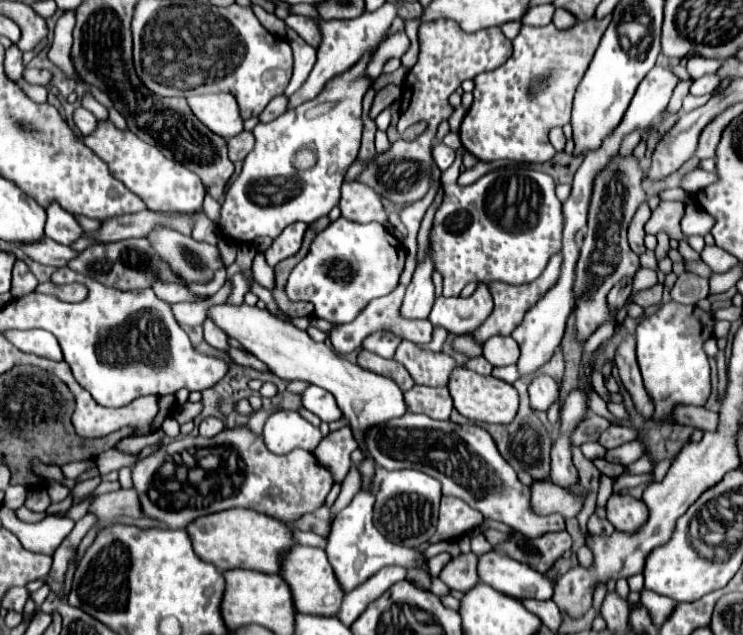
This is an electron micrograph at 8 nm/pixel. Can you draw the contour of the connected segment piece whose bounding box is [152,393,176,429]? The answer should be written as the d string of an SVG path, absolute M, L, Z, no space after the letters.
M170 393L168 397L158 397L158 405L160 405L160 411L156 415L156 419L152 421L152 429L160 429L162 421L174 411L174 403L176 403L176 397Z

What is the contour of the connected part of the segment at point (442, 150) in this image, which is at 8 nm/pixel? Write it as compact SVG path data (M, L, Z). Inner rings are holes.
M436 143L434 149L432 149L432 157L434 157L434 163L440 167L440 171L446 171L454 163L456 151L450 149L450 147L446 147L444 143L440 143L440 145Z

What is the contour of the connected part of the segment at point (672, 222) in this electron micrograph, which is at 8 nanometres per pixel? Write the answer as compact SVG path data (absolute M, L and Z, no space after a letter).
M662 201L658 205L658 209L652 211L652 217L646 223L646 233L660 233L666 231L672 239L680 241L684 235L680 231L680 219L684 215L684 203L676 203L676 201Z

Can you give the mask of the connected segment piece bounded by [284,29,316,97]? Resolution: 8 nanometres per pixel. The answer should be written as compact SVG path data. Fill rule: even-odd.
M288 29L288 43L292 47L294 65L290 82L284 92L287 97L294 94L306 81L310 74L310 69L314 67L316 61L316 49L308 45L298 33Z

